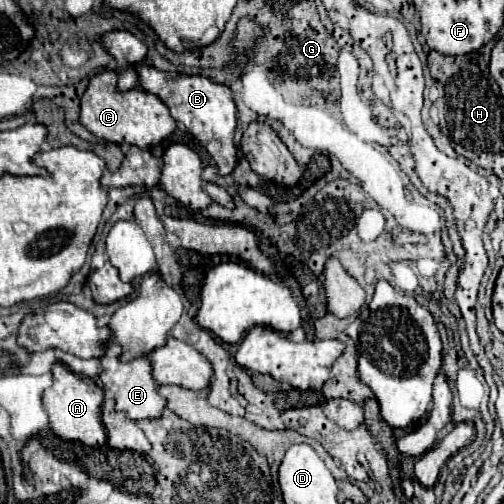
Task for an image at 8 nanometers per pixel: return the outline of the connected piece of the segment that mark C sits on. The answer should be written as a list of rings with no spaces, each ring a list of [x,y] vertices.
[[[104,70],[90,80],[88,90],[82,96],[80,122],[96,138],[116,144],[128,142],[128,144],[136,144],[138,148],[152,148],[164,142],[176,130],[176,120],[170,116],[168,106],[158,96],[142,88],[120,92],[116,88],[116,80],[118,74],[114,70]]]

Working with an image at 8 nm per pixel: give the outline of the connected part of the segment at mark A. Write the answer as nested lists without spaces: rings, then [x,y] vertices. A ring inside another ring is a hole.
[[[56,362],[52,368],[54,374],[54,384],[44,392],[44,408],[50,416],[50,428],[56,436],[60,436],[62,440],[78,440],[86,446],[94,446],[100,448],[106,444],[106,432],[102,426],[102,402],[104,402],[104,392],[102,388],[92,380],[92,378],[84,378],[72,370],[68,370],[68,366],[64,366],[62,362]]]

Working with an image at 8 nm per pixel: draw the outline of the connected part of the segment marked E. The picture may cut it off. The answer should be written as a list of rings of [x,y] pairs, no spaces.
[[[114,342],[106,346],[106,356],[102,358],[104,374],[102,384],[104,386],[116,386],[116,410],[124,412],[130,420],[154,420],[162,416],[162,410],[166,408],[166,398],[158,394],[158,382],[154,382],[152,366],[148,358],[138,358],[134,362],[120,362],[122,348]]]

